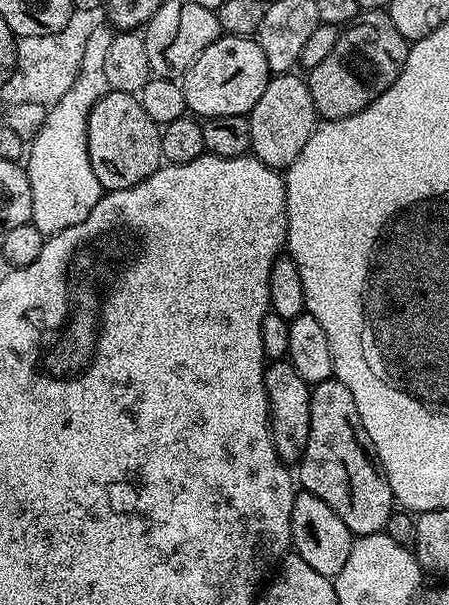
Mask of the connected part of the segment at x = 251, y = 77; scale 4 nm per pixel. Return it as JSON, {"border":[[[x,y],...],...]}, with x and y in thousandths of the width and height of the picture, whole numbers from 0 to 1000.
{"border":[[[508,56],[463,73],[401,134],[416,183],[457,198],[481,192],[555,190],[604,127],[597,99],[588,99],[575,68],[563,61],[537,63]]]}

